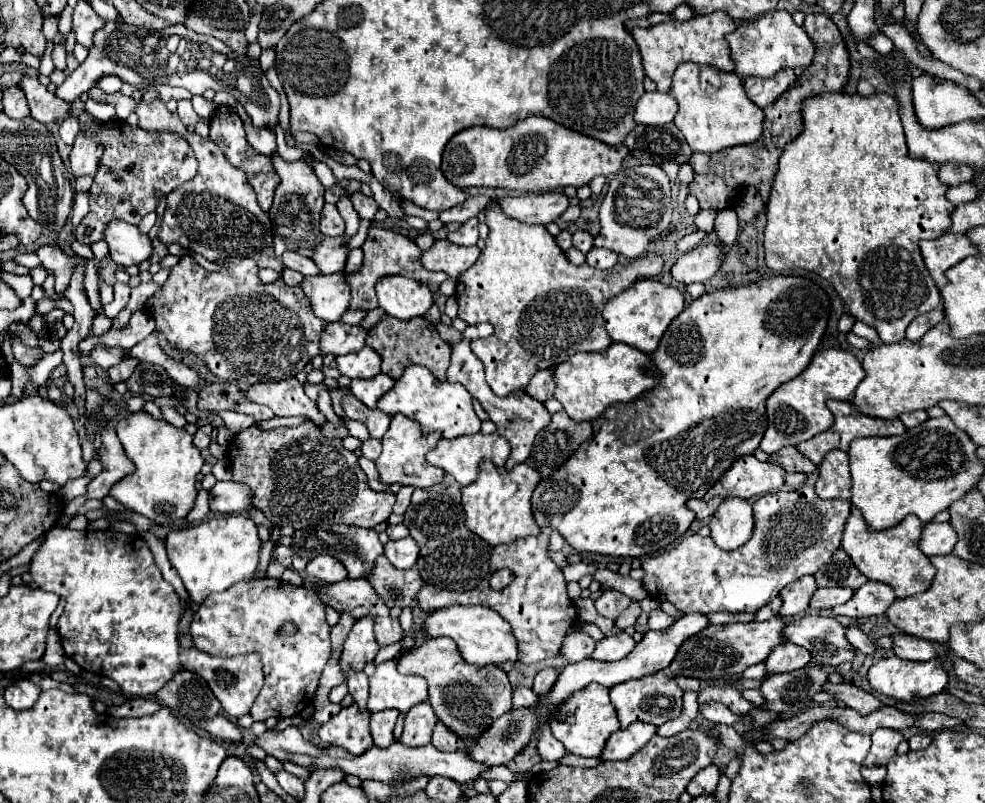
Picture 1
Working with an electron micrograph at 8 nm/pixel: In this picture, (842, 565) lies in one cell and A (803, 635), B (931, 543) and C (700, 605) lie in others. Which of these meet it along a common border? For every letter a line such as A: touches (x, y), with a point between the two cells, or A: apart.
A: apart
B: apart
C: touches (826, 561)

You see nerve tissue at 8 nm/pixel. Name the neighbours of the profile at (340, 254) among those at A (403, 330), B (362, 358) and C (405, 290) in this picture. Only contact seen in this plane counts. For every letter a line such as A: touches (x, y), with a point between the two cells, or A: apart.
A: apart
B: apart
C: apart

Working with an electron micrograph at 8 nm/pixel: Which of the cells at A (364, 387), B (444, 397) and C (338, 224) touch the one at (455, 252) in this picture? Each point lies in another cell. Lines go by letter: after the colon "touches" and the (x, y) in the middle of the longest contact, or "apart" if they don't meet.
A: apart
B: apart
C: apart

